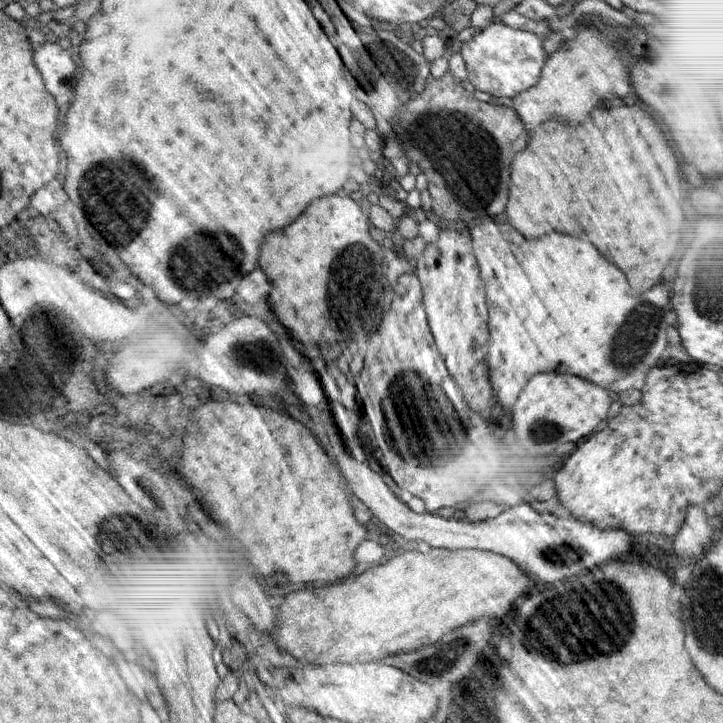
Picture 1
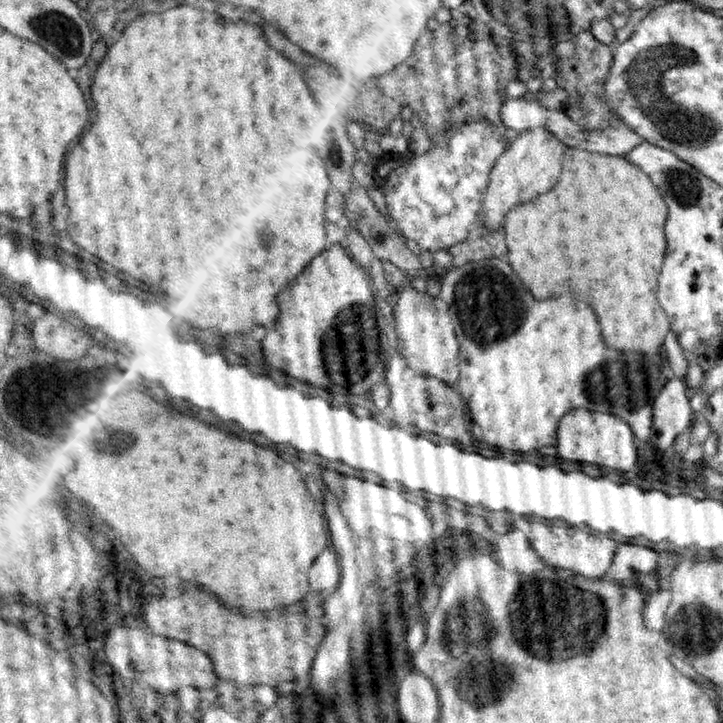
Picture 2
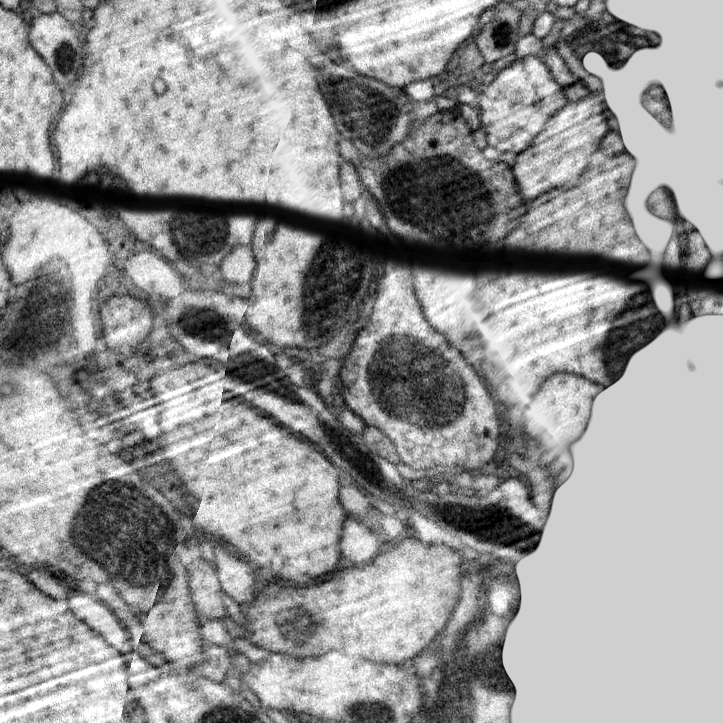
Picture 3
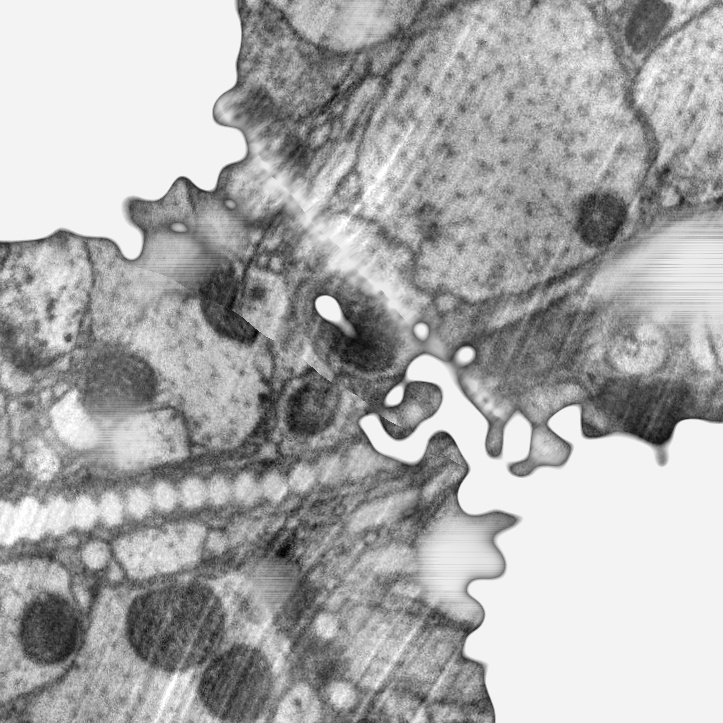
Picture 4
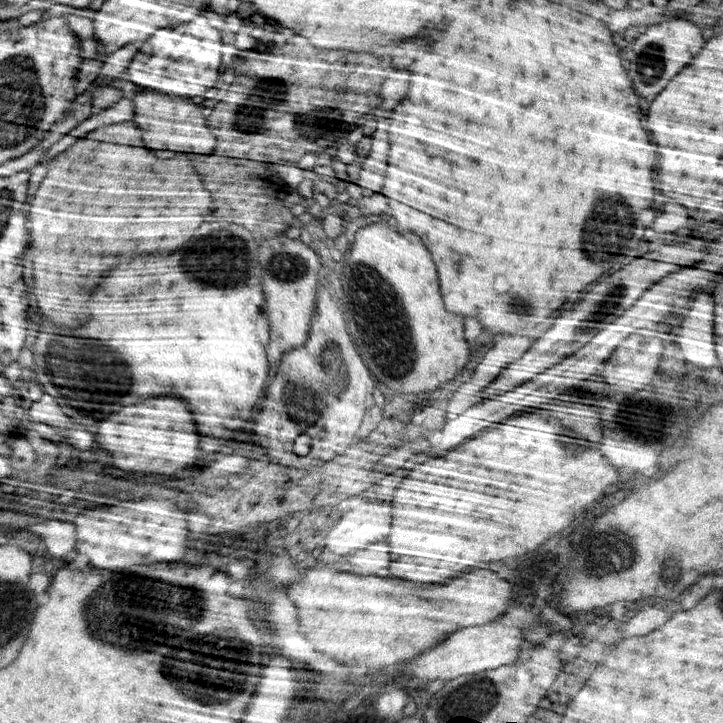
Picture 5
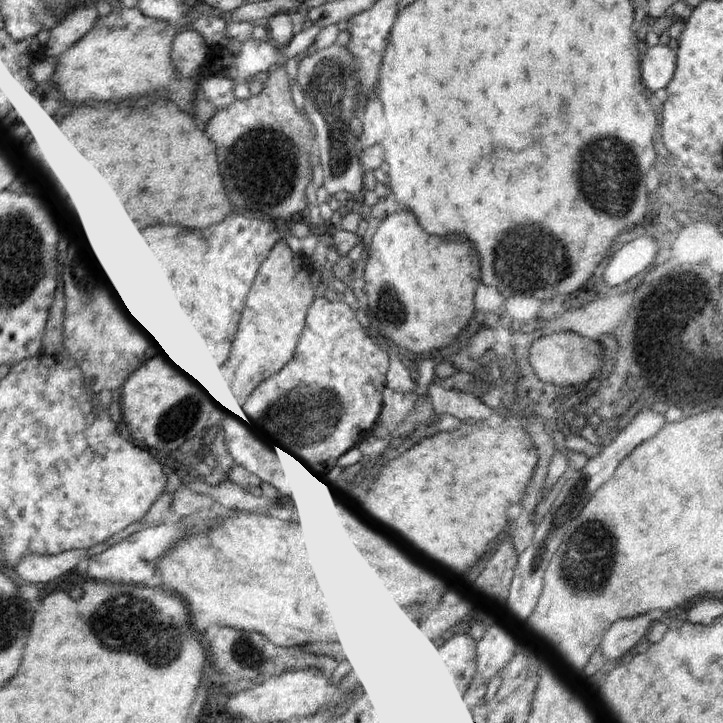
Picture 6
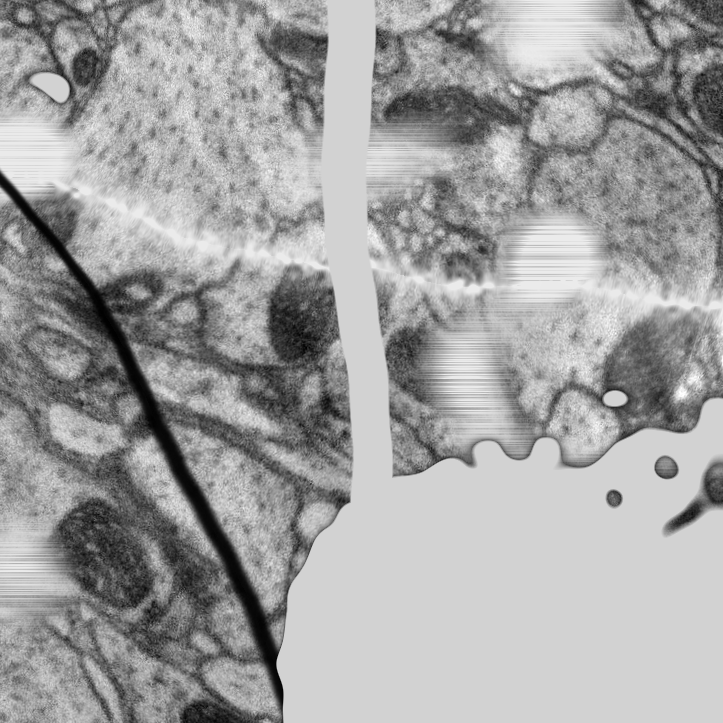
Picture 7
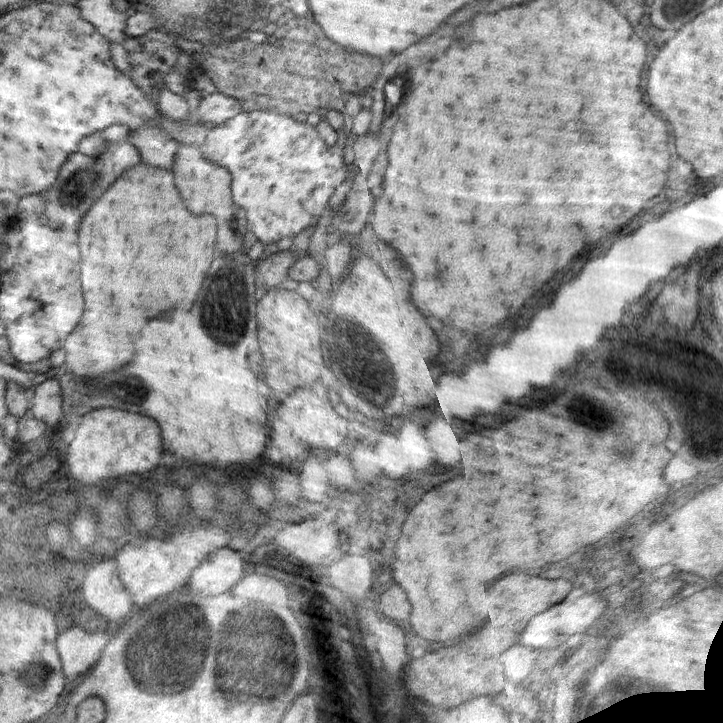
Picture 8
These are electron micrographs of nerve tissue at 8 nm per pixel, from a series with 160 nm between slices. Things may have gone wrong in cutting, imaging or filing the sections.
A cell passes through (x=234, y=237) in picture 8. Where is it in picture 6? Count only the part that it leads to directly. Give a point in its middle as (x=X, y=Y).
(x=122, y=57)

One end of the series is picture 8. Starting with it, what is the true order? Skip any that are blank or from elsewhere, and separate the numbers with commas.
8, 2, 4, 5, 7, 3, 1, 6

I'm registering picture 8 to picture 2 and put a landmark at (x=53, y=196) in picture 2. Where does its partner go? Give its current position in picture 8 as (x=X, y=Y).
(x=682, y=156)

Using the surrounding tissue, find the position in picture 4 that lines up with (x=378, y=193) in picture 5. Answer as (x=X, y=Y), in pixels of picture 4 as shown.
(x=342, y=179)

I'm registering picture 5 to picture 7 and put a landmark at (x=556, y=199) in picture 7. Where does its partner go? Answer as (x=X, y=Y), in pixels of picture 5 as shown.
(x=188, y=194)

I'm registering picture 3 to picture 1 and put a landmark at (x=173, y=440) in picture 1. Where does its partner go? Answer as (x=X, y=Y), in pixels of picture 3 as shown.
(x=166, y=404)

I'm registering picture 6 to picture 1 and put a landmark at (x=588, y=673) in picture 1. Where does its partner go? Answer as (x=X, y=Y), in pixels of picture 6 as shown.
(x=130, y=672)

